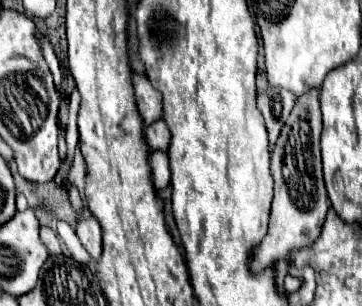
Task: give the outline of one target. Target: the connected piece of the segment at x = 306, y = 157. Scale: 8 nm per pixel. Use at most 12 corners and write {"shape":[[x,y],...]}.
{"shape":[[318,90],[302,94],[272,150],[268,234],[252,266],[320,234],[330,208]]}

